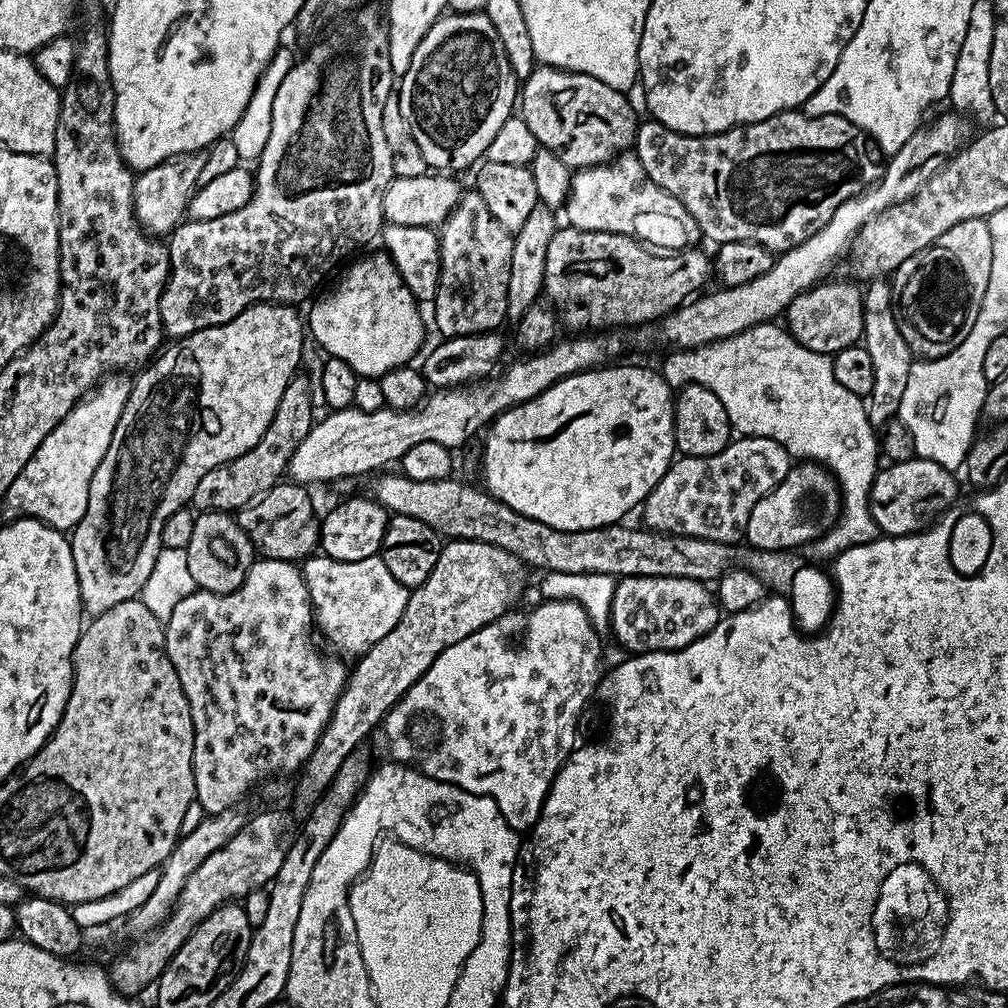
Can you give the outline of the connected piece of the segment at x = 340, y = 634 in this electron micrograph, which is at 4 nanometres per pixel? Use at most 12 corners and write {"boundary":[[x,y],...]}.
{"boundary":[[379,555],[303,561],[315,627],[341,657],[398,626],[410,589]]}

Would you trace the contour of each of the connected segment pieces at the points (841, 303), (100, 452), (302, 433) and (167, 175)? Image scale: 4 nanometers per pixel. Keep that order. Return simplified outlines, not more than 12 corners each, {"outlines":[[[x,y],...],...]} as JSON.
{"outlines":[[[851,279],[798,294],[788,333],[832,356],[864,334],[864,293]],[[109,375],[42,438],[5,521],[76,527],[132,380]],[[293,376],[266,434],[194,486],[197,513],[239,513],[285,479],[314,423]],[[207,151],[133,179],[134,214],[149,236],[185,219]]]}

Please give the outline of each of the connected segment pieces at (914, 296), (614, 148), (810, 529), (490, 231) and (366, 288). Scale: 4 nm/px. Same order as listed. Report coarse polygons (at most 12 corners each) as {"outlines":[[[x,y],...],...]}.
{"outlines":[[[987,219],[946,230],[890,280],[913,357],[974,330],[990,282]],[[537,66],[518,115],[573,170],[636,143],[625,93]],[[796,462],[750,510],[754,548],[817,540],[842,493],[823,464]],[[475,190],[439,225],[441,337],[508,315],[513,233]],[[388,253],[311,301],[306,328],[357,377],[419,357],[421,305]]]}

